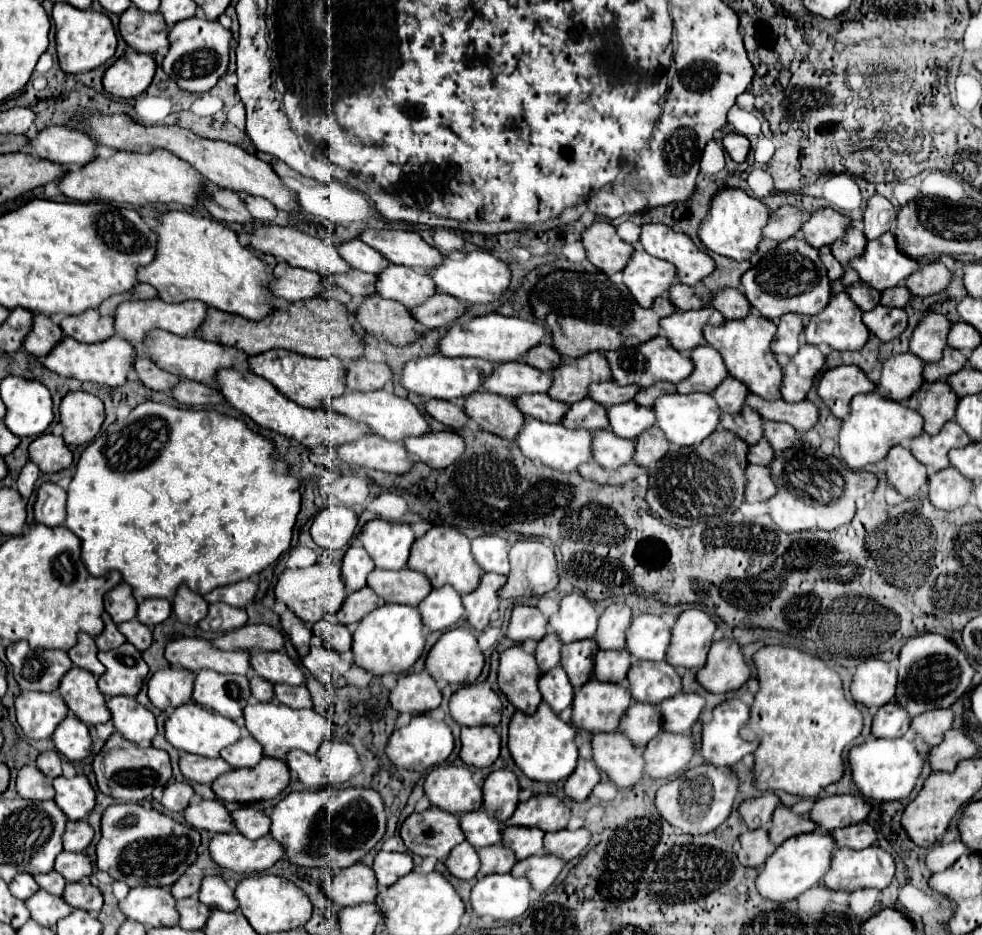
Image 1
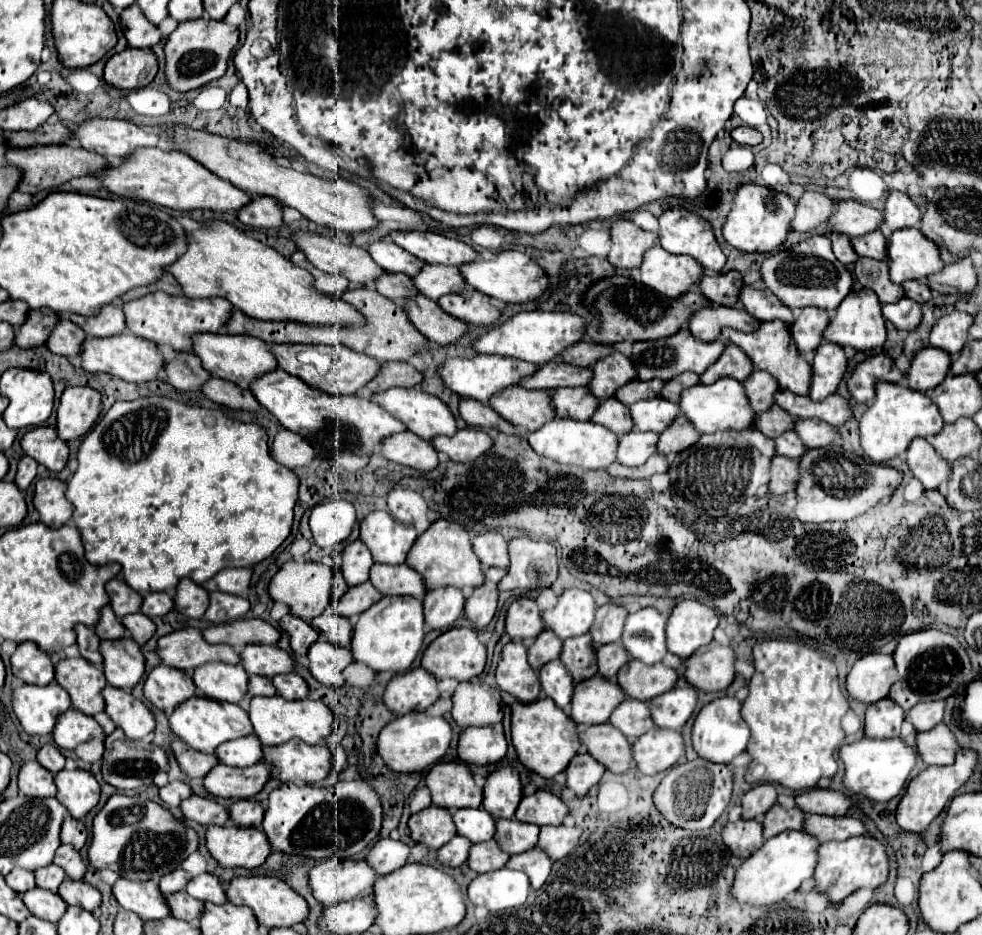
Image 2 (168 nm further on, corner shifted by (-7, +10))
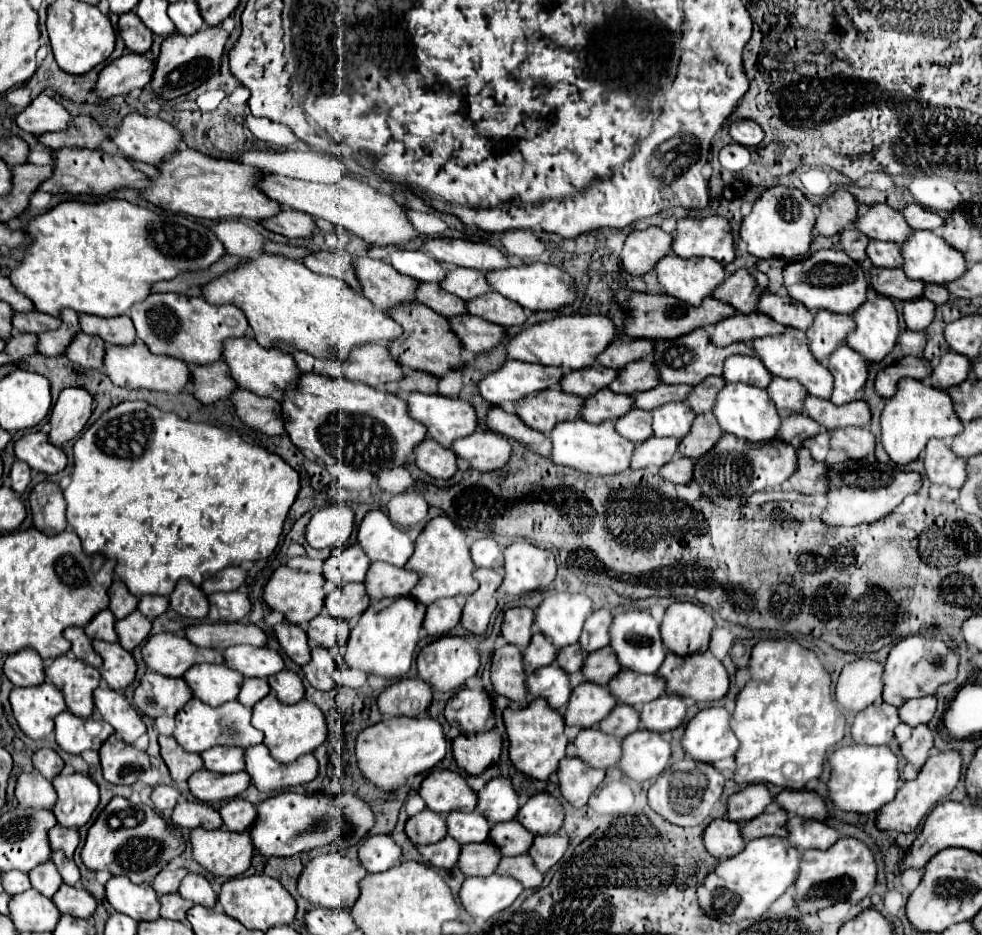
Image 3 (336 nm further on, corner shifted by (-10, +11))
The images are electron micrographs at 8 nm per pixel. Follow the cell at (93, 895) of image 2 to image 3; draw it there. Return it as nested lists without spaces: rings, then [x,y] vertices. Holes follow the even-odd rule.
[[[61,885],[59,891],[53,895],[53,903],[61,913],[69,913],[73,917],[85,917],[85,919],[91,917],[97,907],[97,901],[93,899],[93,895],[89,895],[89,891],[71,885]]]

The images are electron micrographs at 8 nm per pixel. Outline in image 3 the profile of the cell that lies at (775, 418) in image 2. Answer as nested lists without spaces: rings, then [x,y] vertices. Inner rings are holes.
[[[795,413],[795,417],[785,417],[781,421],[781,427],[779,427],[779,433],[777,437],[789,445],[793,445],[795,449],[801,447],[801,441],[807,439],[807,437],[813,437],[815,433],[821,431],[821,425],[817,421],[813,421],[811,417],[807,415],[801,415],[801,413]]]

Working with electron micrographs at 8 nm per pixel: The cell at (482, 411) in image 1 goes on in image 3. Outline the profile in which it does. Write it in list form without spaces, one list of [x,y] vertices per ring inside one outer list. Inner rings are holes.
[[[547,389],[547,393],[535,393],[535,397],[517,401],[517,415],[527,427],[549,435],[557,423],[577,419],[581,405],[583,399],[577,395],[563,393],[561,389]]]

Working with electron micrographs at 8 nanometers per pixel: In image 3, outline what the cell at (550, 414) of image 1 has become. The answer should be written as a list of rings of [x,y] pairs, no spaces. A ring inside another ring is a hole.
[[[599,389],[595,395],[587,397],[581,407],[581,417],[589,423],[601,423],[605,419],[619,419],[633,407],[633,395],[619,395],[611,389]]]

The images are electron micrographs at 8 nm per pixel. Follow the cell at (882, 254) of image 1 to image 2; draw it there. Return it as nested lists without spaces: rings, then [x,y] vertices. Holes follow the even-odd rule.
[[[904,228],[892,234],[888,240],[888,264],[890,278],[896,284],[928,278],[944,268],[938,246],[916,228]]]

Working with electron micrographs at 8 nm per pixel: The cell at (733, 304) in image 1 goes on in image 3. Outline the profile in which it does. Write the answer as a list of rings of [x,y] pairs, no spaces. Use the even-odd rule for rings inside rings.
[[[769,291],[759,295],[757,311],[759,313],[763,311],[763,315],[769,315],[771,319],[775,319],[777,323],[783,323],[785,327],[795,327],[801,331],[807,331],[807,327],[813,321],[813,313],[807,311],[803,305],[797,305],[793,299],[779,297]],[[809,313],[811,313],[811,319],[809,319]]]

